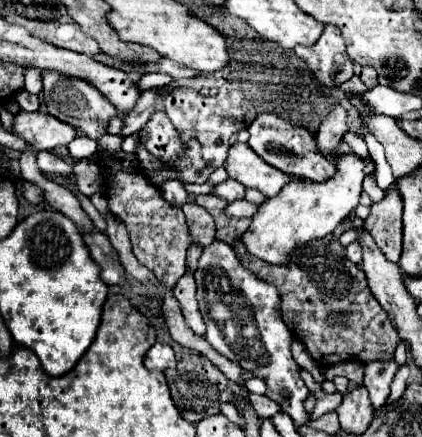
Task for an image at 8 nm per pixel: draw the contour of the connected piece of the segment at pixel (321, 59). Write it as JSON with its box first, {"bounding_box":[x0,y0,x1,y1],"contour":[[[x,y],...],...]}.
{"bounding_box":[295,24,353,88],"contour":[[[325,24],[323,34],[313,46],[295,46],[295,54],[307,62],[321,86],[339,88],[353,76],[353,62],[345,52],[339,28],[333,24]]]}

